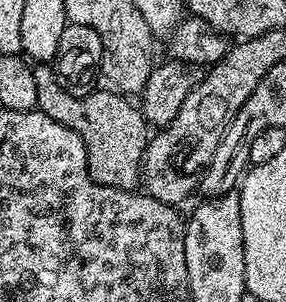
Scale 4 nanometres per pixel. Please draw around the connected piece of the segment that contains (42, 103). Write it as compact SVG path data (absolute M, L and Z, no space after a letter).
M49 66L34 67L35 94L37 108L43 114L55 118L55 122L63 122L71 130L83 138L83 146L87 150L87 166L91 178L103 186L118 188L124 192L134 191L143 180L143 161L147 135L147 121L141 114L140 107L133 104L116 90L100 92L94 90L86 96L72 96L63 90L57 81L57 74Z

